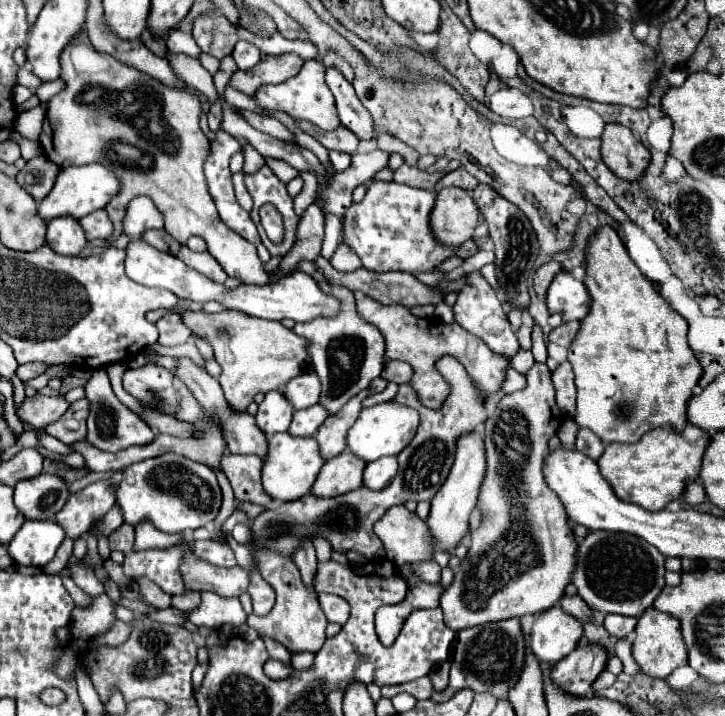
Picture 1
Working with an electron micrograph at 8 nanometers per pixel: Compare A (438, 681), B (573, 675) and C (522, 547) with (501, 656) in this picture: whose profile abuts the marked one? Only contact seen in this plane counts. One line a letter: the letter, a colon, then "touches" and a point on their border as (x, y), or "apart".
A: touches (448, 678)
B: apart
C: touches (487, 622)

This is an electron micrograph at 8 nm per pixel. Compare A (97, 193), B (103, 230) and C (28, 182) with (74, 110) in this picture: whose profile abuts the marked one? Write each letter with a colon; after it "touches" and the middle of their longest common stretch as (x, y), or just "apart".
A: touches (103, 166)
B: touches (108, 215)
C: touches (52, 161)

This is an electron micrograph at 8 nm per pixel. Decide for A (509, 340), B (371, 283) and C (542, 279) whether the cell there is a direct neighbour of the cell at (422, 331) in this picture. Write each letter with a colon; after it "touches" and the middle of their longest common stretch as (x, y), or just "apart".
A: touches (481, 340)
B: touches (380, 302)
C: apart

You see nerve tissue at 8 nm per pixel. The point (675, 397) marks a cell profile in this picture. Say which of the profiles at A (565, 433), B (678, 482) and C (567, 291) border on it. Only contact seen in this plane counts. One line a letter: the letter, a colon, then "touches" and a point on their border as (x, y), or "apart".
A: touches (575, 422)
B: touches (643, 434)
C: touches (590, 297)

